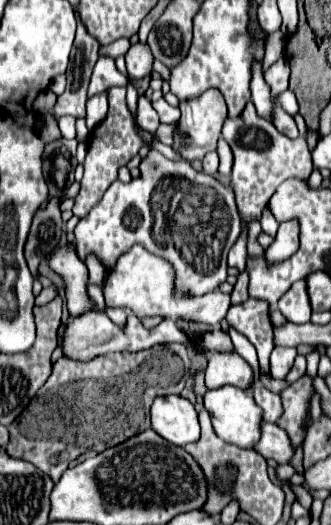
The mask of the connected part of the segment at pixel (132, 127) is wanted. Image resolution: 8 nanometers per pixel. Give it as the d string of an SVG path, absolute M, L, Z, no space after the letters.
M114 86L114 88L108 88L108 116L90 132L90 138L88 138L88 154L86 154L86 162L84 162L84 178L82 178L82 188L80 188L80 194L76 196L76 204L72 208L72 212L82 218L86 216L104 196L104 192L110 188L110 184L118 178L118 168L120 166L126 166L142 146L148 146L152 148L150 144L146 144L138 130L140 126L136 124L132 112L128 110L128 104L126 104L126 90L120 88L120 86Z

